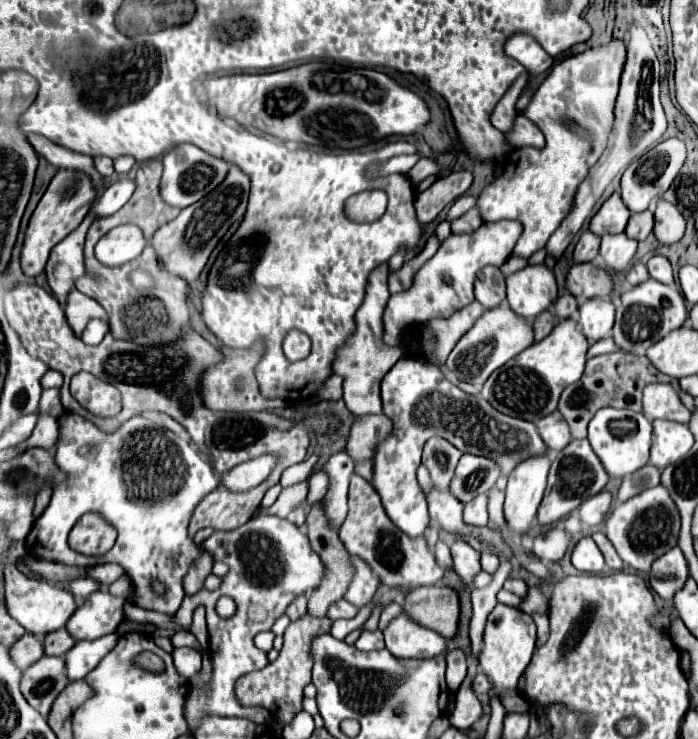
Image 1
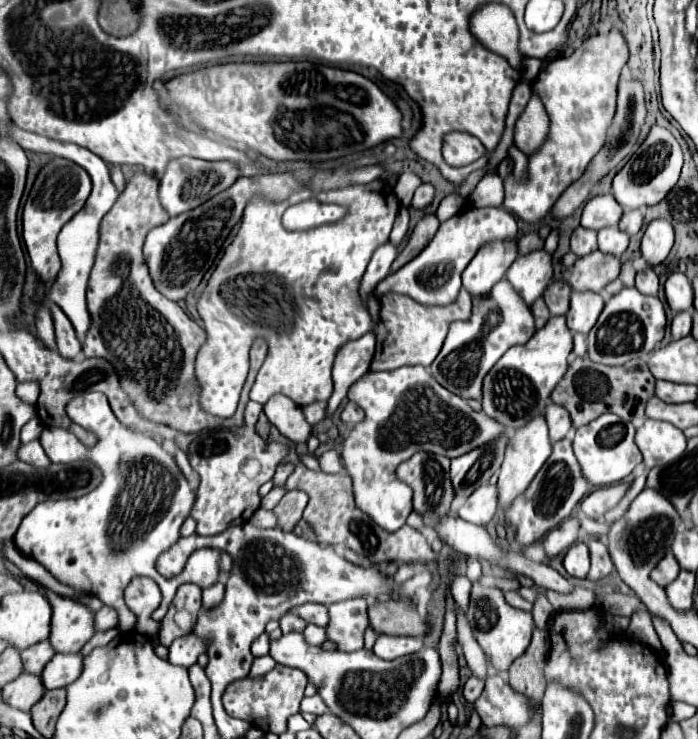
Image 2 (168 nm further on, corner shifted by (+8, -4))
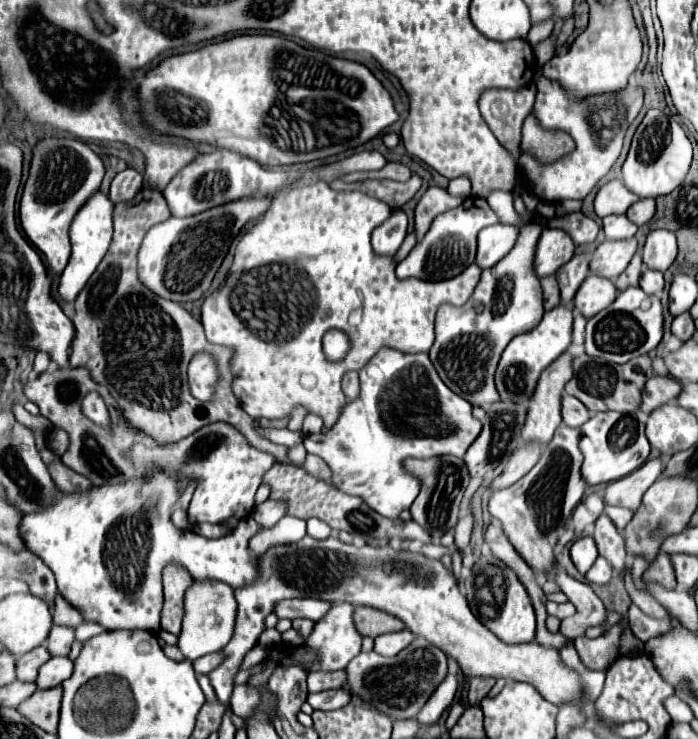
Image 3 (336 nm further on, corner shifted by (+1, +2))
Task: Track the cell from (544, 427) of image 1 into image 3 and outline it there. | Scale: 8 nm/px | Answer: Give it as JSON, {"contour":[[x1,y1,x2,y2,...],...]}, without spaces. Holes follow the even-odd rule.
{"contour":[[567,394,563,396,561,416,563,416,563,422,565,422,567,426,571,426,571,428,579,428,579,426,583,426,583,424,591,418,589,410,587,410,577,398,567,396]]}

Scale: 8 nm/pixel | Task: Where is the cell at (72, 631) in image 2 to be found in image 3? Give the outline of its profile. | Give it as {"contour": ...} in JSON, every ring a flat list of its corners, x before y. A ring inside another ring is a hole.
{"contour":[[53,626,47,638,47,648,51,656,67,656,71,652,71,644,75,642,75,628,69,626]]}

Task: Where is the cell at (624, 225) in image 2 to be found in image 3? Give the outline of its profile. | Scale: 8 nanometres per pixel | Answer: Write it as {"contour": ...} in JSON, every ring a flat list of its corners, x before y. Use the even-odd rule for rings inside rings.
{"contour":[[639,200,627,210,627,218,637,226,643,226,655,214,655,200]]}

